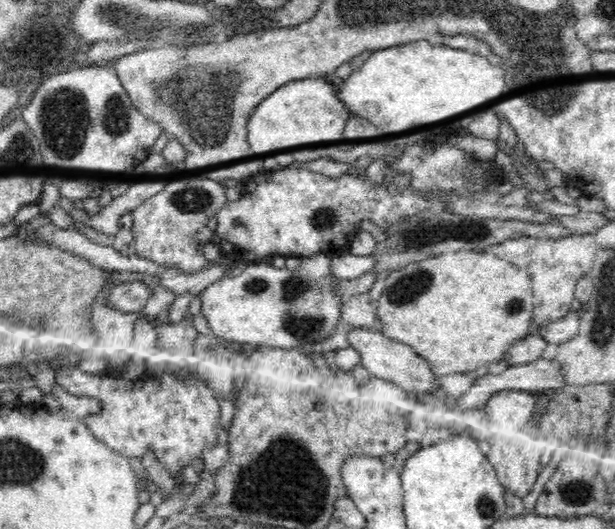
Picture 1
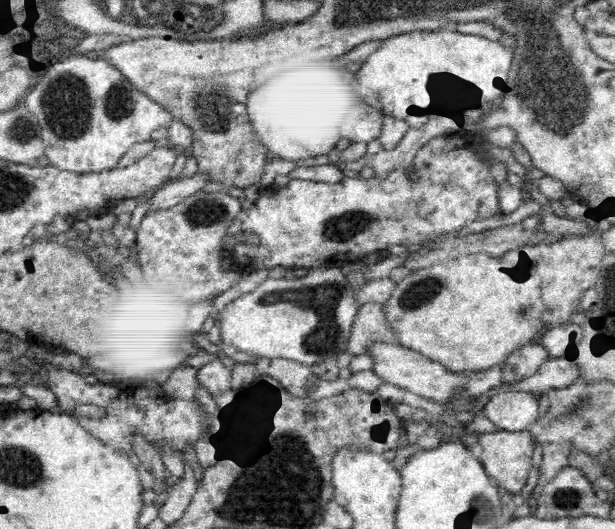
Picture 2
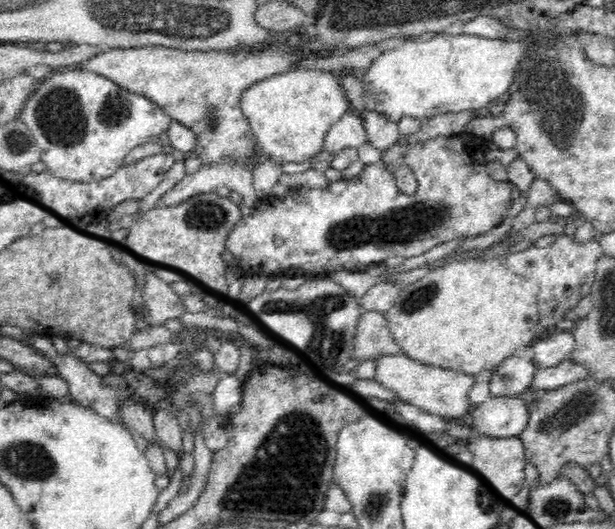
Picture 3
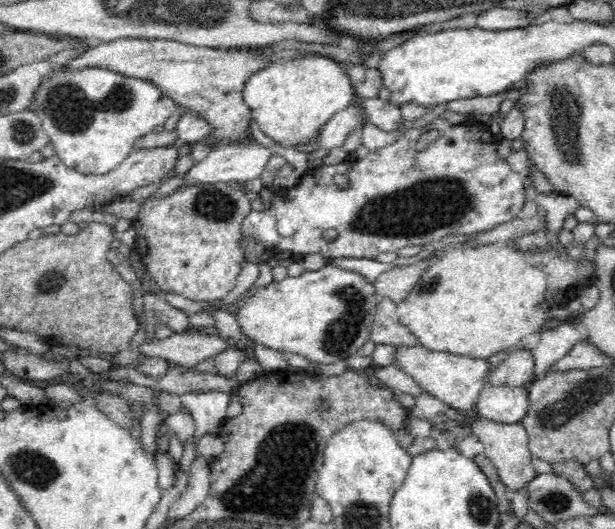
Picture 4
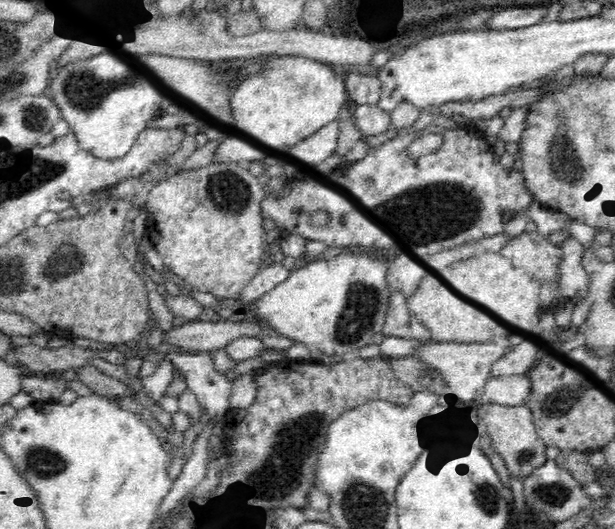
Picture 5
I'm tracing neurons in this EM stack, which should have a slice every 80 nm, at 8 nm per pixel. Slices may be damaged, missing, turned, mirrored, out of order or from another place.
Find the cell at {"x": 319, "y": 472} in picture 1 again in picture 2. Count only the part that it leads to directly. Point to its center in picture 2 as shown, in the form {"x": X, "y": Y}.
{"x": 275, "y": 475}

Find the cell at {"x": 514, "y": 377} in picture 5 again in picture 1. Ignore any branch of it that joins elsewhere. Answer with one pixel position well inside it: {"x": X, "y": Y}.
{"x": 511, "y": 409}

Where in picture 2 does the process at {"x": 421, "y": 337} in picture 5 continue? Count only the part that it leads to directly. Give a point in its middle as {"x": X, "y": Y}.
{"x": 371, "y": 327}

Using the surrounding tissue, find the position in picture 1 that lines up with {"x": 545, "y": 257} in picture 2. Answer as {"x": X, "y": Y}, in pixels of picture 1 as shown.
{"x": 539, "y": 249}

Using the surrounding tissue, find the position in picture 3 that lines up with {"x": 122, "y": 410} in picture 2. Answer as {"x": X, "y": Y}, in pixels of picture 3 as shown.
{"x": 128, "y": 401}

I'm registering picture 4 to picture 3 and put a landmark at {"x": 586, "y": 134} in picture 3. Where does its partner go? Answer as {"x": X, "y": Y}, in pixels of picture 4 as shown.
{"x": 588, "y": 130}

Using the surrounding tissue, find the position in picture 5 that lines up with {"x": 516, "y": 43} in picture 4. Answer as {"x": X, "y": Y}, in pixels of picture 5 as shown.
{"x": 513, "y": 47}

